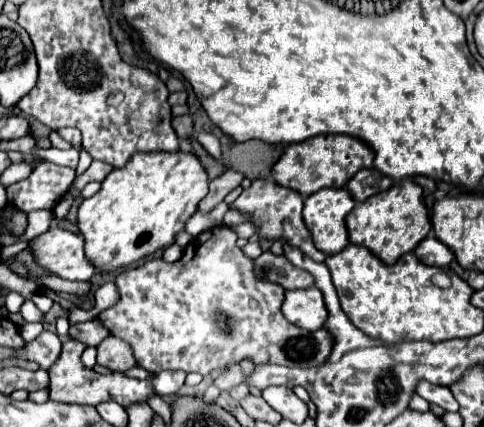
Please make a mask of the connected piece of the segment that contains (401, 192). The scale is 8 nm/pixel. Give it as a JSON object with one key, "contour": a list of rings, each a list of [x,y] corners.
{"contour":[[[402,179],[388,191],[372,195],[366,203],[356,203],[356,207],[346,217],[346,227],[352,243],[368,247],[386,265],[394,265],[400,255],[414,251],[416,245],[432,229],[422,187],[416,185],[412,179]]]}

